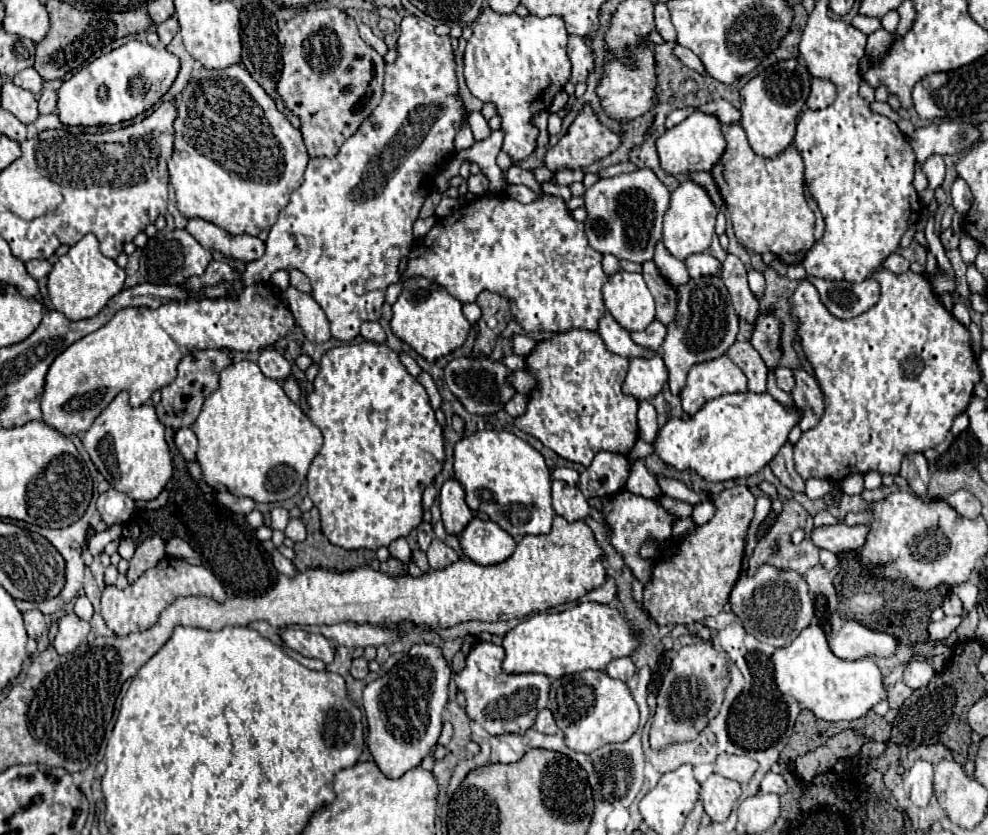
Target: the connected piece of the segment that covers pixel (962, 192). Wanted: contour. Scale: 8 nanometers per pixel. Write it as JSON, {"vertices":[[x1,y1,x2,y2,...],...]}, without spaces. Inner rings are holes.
{"vertices":[[956,179,954,185,952,185,952,203,954,203,954,209,958,213,966,213,972,205,972,193,970,193,970,187,966,185,964,179]]}

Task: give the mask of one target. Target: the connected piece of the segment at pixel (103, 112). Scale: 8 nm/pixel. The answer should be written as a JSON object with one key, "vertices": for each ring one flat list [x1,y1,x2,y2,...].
{"vertices":[[130,39,122,47,94,59,58,89,58,115,64,125,116,125,150,109,178,75,180,59,164,47,152,47,146,41]]}

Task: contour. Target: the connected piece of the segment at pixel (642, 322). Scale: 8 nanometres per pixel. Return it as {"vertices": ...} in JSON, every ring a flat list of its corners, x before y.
{"vertices":[[618,271,602,287,606,311,626,329,644,331,654,321,654,297,640,273]]}

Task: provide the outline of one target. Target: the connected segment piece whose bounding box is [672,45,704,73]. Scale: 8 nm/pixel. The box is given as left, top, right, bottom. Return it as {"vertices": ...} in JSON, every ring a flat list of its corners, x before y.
{"vertices":[[676,45,674,49,672,49,672,53,686,65,686,67,690,67,690,69,694,69,694,71,702,71,704,73,704,67,702,67,702,63,700,63,700,59,688,49,688,47,682,47,682,45]]}

